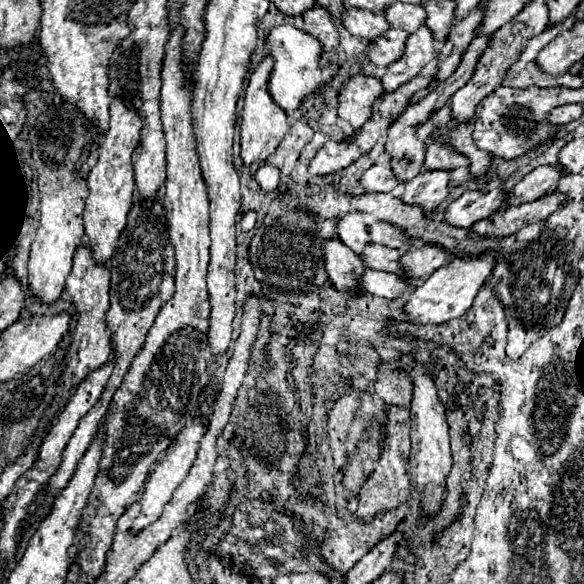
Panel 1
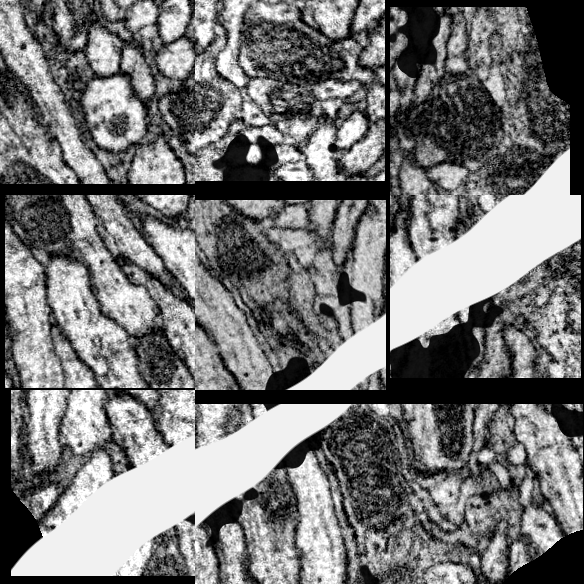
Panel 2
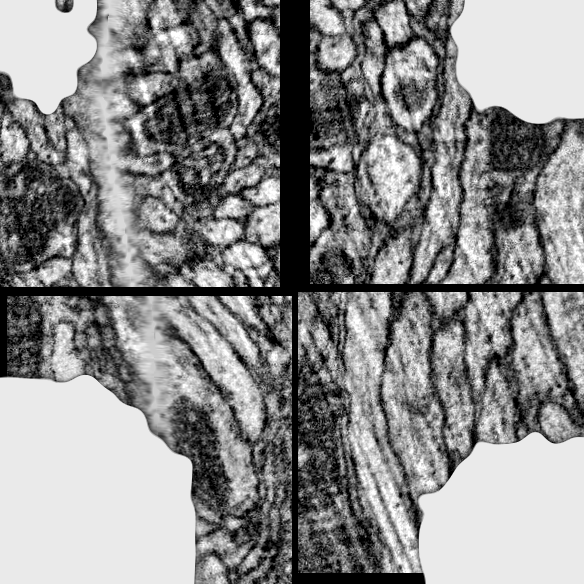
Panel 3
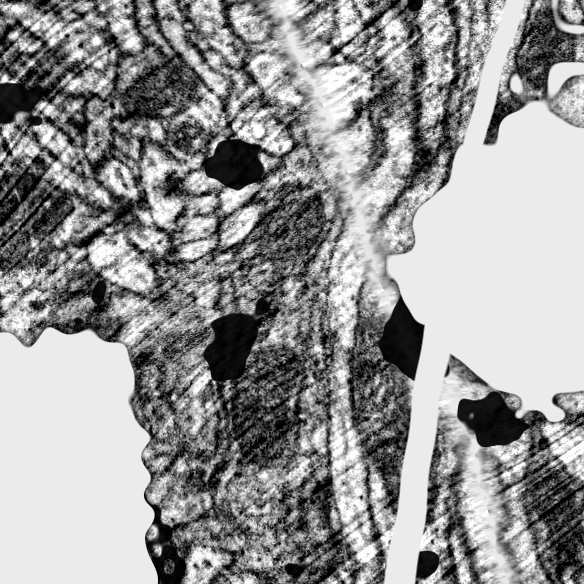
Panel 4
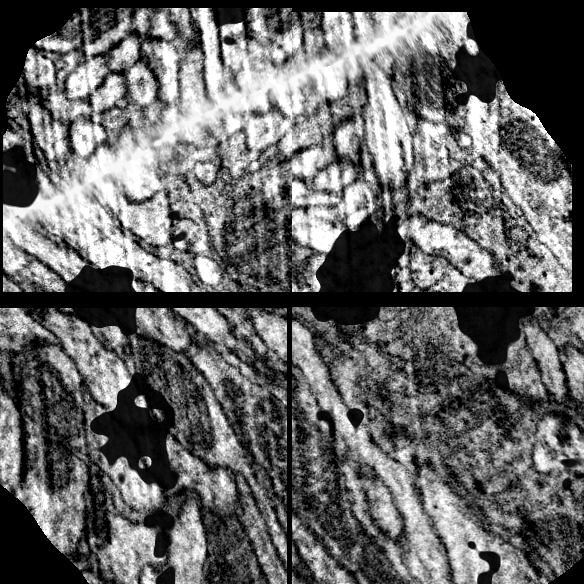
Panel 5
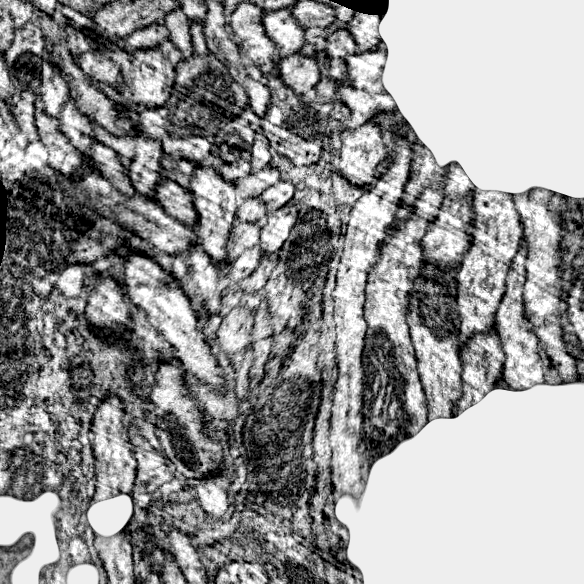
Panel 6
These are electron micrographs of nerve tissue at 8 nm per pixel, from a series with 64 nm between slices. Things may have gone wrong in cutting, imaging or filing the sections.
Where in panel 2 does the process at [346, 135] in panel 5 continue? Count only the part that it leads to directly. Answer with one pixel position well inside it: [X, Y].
[354, 204]

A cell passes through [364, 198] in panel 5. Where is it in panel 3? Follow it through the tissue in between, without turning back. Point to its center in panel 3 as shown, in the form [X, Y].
[248, 254]

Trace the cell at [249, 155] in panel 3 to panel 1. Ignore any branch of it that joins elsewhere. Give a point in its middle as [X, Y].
[378, 178]

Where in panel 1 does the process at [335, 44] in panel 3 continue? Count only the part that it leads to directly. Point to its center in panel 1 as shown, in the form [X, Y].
[356, 98]

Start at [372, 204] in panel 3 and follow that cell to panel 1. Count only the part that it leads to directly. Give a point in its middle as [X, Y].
[262, 126]

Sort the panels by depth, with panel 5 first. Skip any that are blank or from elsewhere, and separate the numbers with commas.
5, 1, 4, 6, 2, 3

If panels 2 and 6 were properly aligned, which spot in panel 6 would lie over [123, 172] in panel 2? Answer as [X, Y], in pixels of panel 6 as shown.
[394, 145]

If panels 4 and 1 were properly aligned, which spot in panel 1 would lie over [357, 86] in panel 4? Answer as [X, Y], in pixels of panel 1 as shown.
[270, 46]

